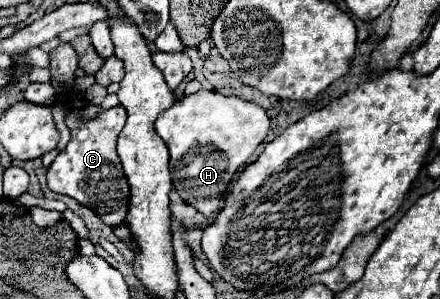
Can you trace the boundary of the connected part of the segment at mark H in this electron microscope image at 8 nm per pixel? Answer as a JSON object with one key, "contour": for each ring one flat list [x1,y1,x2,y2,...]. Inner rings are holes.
{"contour":[[199,90,175,100,173,106,157,118,155,130,171,154,169,168,173,188,183,202,193,204,199,212,211,216,223,208,235,172,247,162,271,128,267,112,261,106,245,102,237,96]]}

